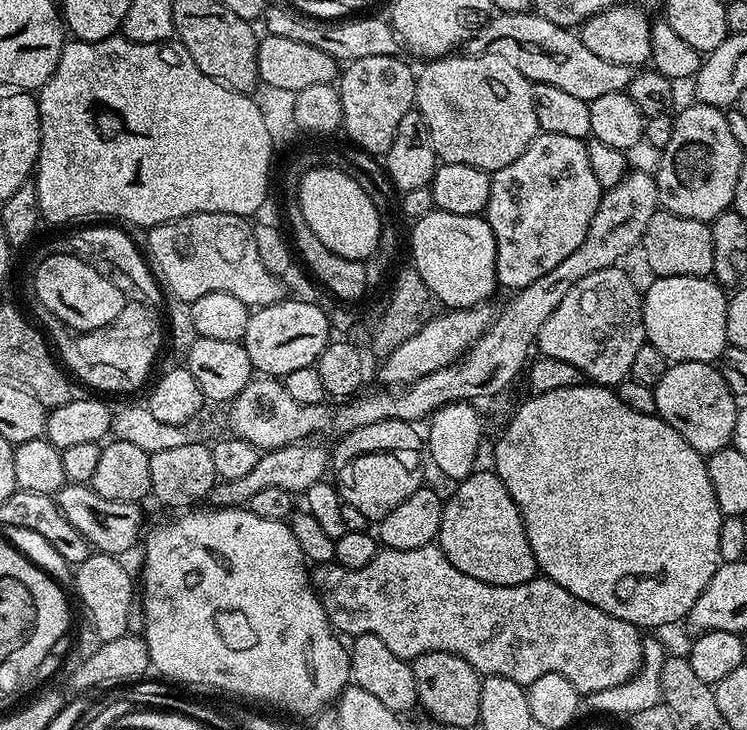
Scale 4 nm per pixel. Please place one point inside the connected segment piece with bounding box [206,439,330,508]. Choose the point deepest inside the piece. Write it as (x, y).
(295, 467)

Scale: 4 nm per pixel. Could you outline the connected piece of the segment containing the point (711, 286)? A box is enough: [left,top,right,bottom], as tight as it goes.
[643,276,729,362]

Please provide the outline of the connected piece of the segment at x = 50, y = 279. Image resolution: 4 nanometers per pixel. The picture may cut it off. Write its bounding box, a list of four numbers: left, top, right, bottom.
[31,253,125,333]

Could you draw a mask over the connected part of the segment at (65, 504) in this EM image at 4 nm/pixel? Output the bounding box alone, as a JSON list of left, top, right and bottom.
[54,483,145,558]

